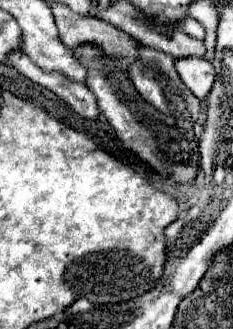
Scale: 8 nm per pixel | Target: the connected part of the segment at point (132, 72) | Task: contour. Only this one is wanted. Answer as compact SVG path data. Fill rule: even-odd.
M139 48L141 58L131 64L129 68L129 76L137 88L137 92L141 94L141 98L145 102L149 102L151 106L155 106L159 112L173 116L179 124L179 128L183 130L193 130L193 126L197 124L199 112L201 112L201 100L193 96L193 92L181 82L177 70L175 70L175 60L171 60L171 56L167 56L165 52L153 50L153 48Z

